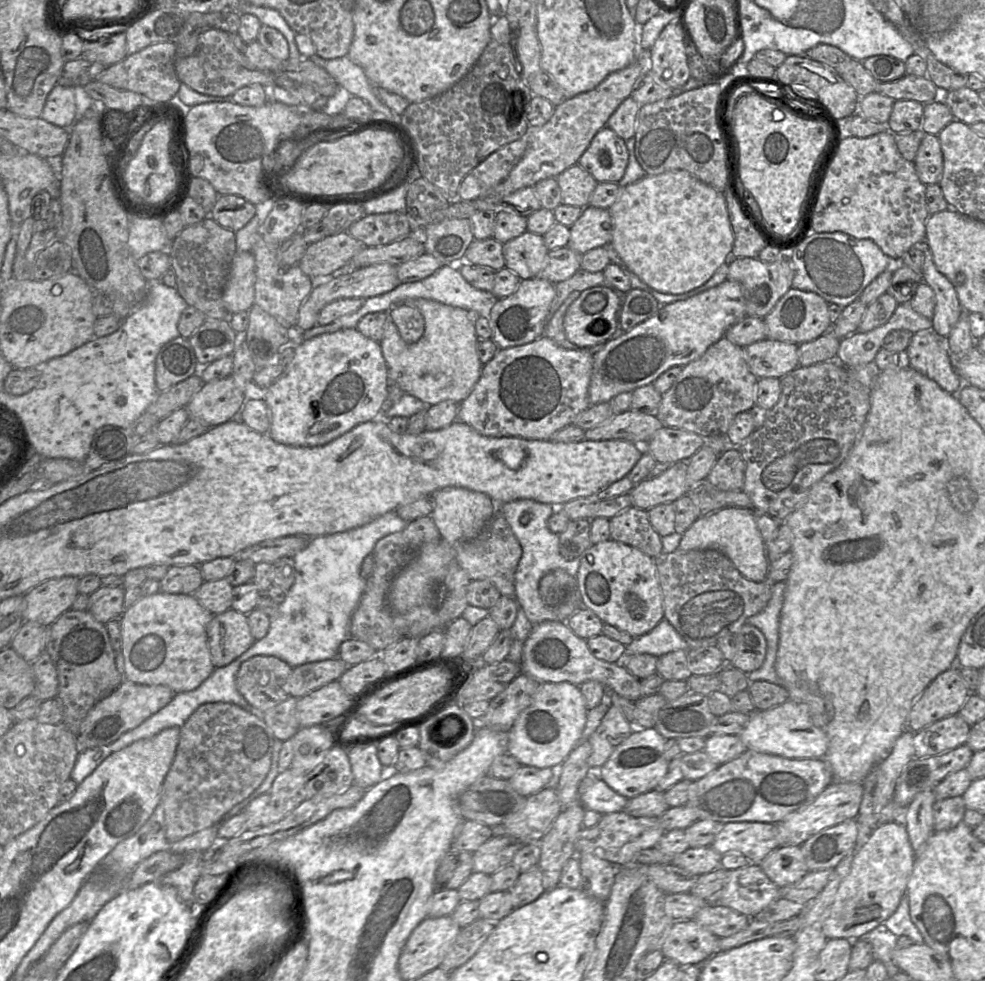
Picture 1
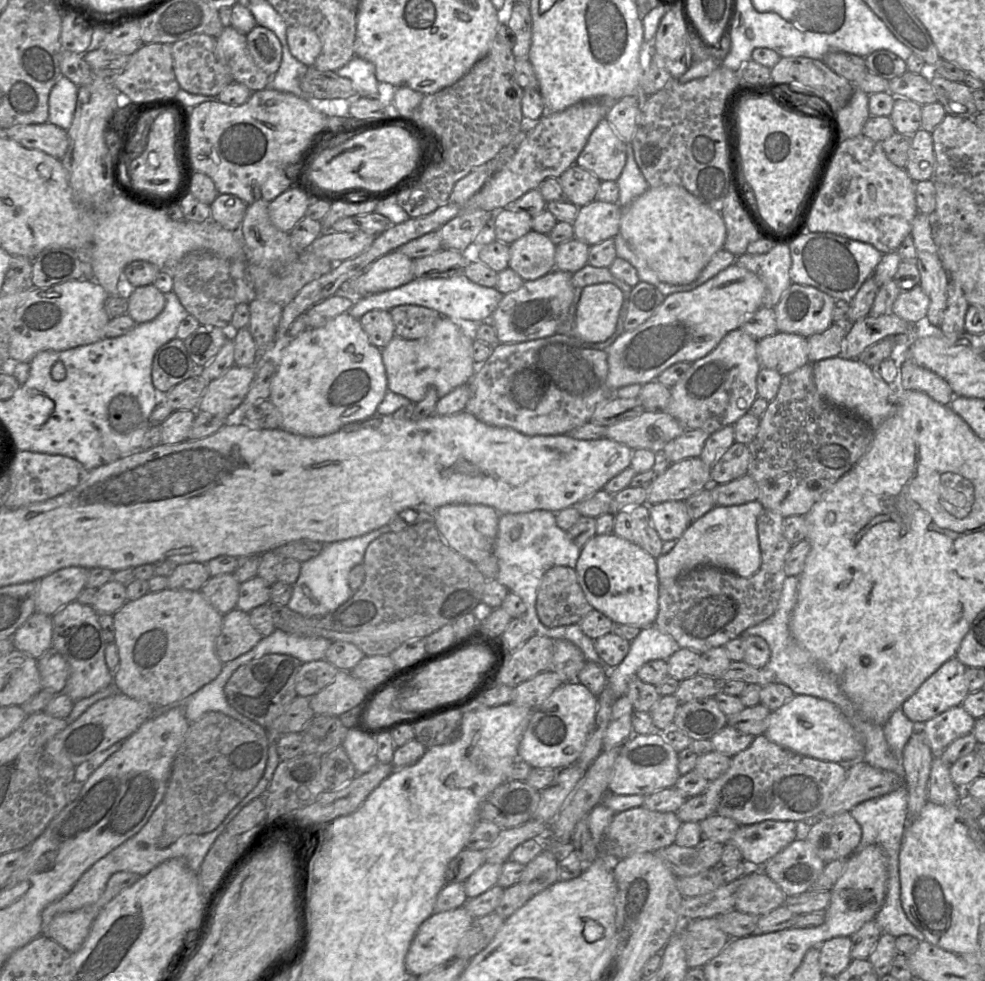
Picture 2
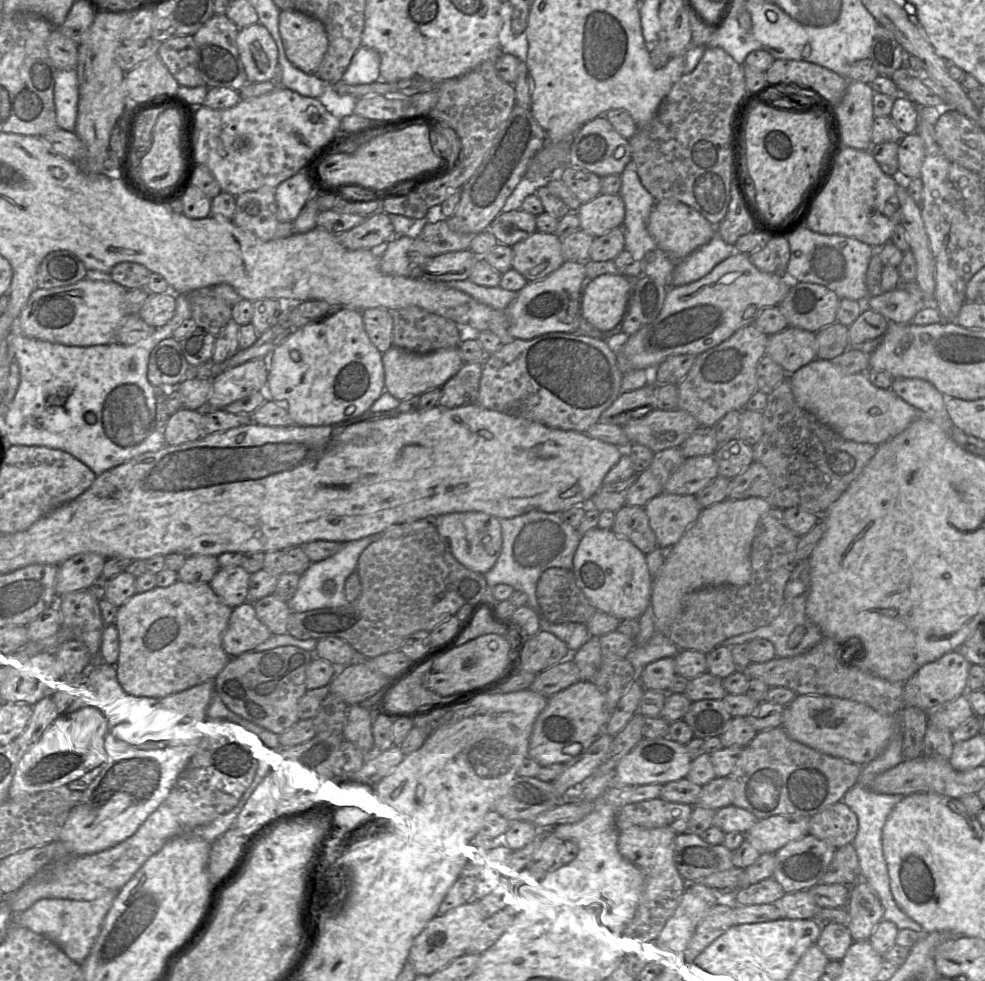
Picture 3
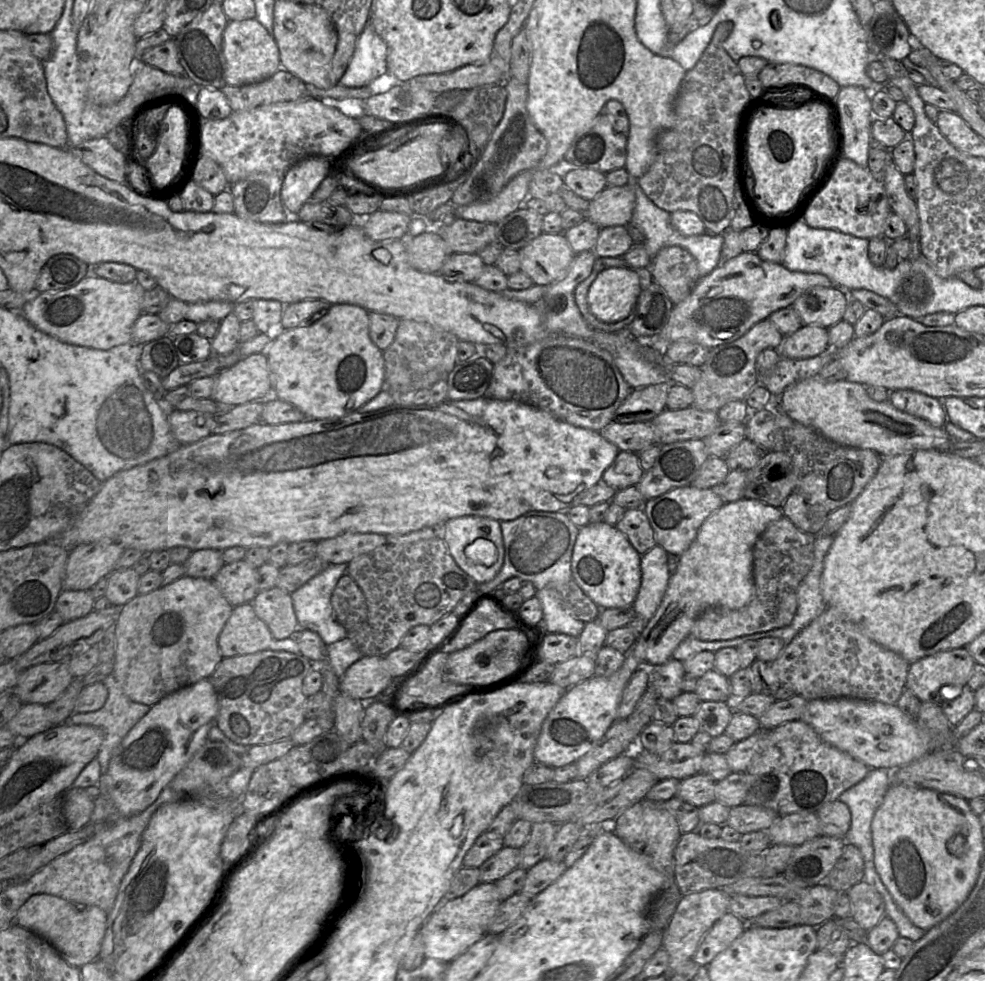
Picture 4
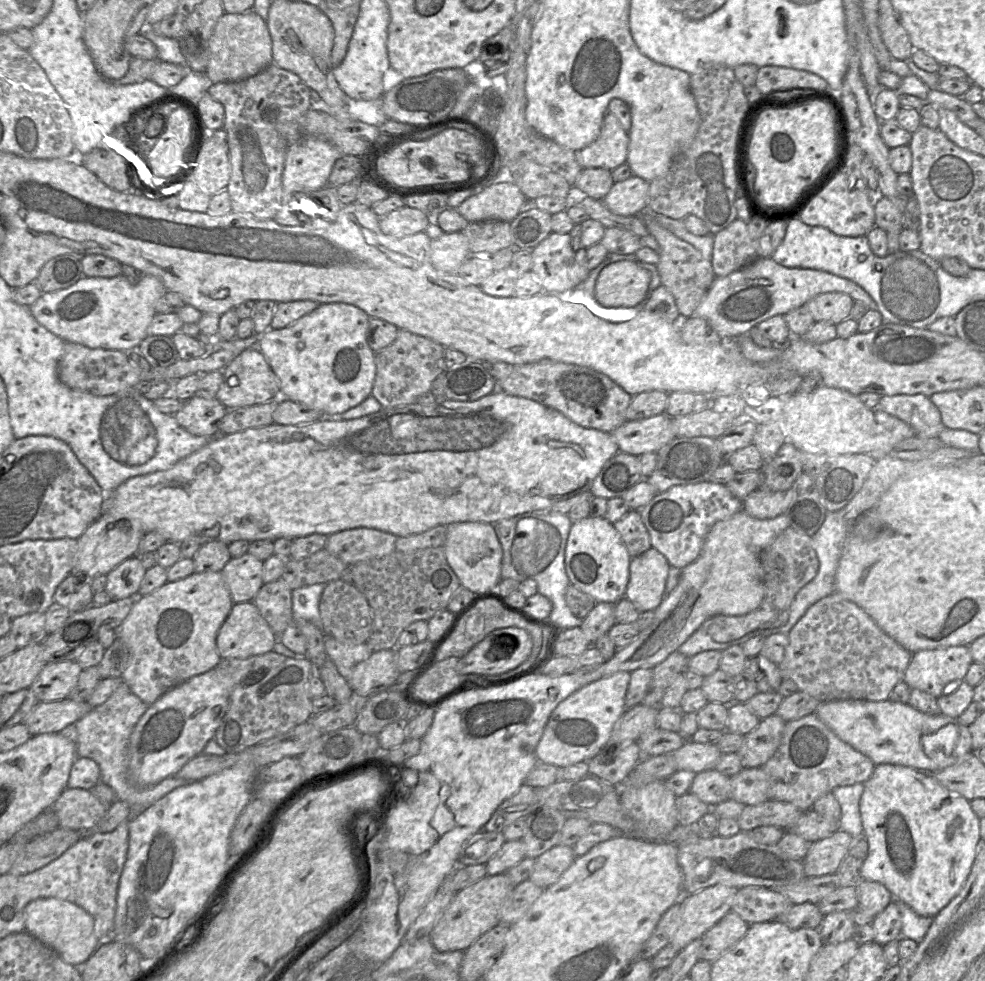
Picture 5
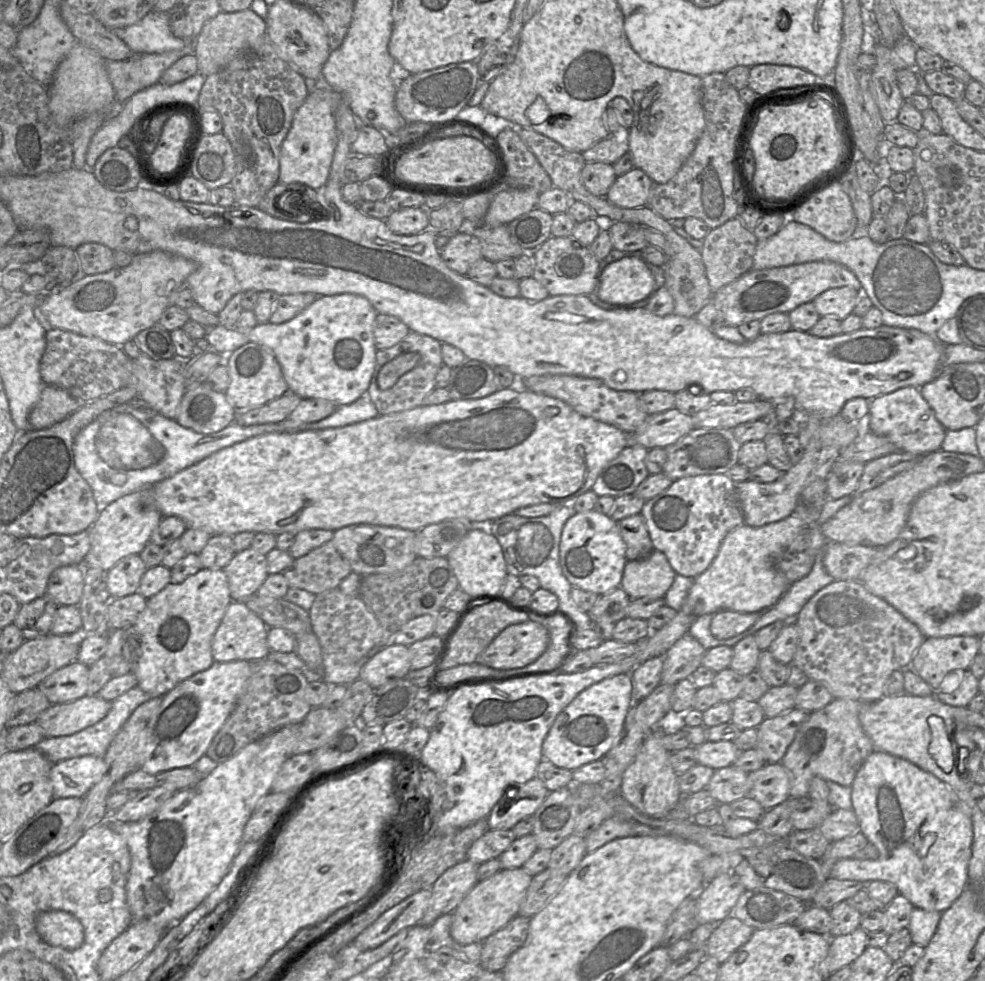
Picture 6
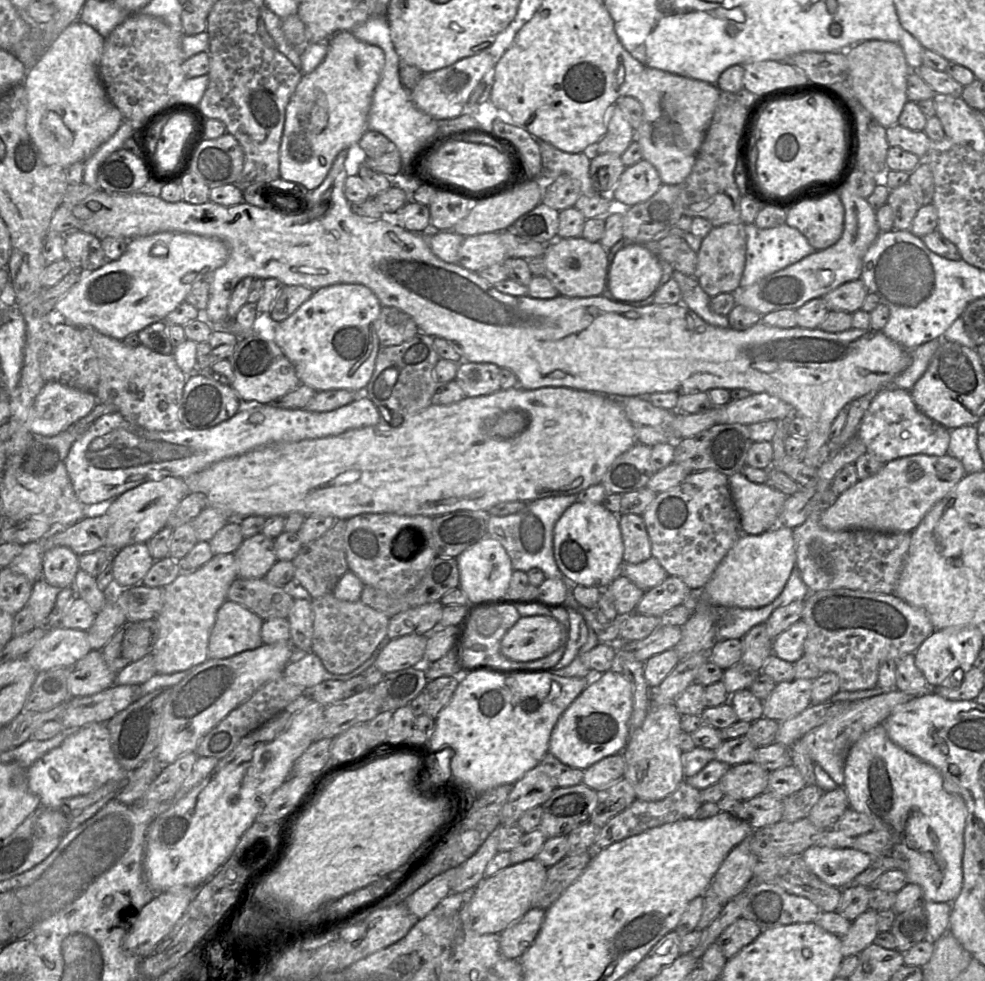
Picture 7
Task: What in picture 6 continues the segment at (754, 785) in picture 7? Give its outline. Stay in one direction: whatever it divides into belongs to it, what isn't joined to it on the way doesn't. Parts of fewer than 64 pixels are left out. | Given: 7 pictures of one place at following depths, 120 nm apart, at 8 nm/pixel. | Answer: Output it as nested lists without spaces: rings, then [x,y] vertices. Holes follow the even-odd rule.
[[[733,765],[715,770],[706,790],[718,804],[731,804],[748,796],[748,773]]]

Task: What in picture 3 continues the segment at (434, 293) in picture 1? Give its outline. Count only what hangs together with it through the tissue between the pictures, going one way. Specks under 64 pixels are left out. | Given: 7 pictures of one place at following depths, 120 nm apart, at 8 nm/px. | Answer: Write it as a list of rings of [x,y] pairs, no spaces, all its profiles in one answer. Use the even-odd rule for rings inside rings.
[[[469,279],[446,281],[448,286],[458,289],[477,301],[490,306],[493,309],[506,310],[516,298],[517,292],[497,287],[487,287],[473,283]]]

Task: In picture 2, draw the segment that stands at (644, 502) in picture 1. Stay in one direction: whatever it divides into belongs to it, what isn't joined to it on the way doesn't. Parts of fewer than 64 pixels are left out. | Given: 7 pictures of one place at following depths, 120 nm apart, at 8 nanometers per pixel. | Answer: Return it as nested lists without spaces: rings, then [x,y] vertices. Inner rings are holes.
[[[700,457],[670,464],[647,488],[648,506],[665,501],[686,501],[711,484],[711,467]]]

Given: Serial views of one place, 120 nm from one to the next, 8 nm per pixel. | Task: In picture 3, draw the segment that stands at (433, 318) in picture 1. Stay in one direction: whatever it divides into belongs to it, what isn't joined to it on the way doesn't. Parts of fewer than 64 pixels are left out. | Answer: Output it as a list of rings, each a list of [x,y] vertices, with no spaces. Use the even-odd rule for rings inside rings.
[[[392,345],[383,352],[385,391],[399,401],[411,396],[420,396],[430,389],[441,388],[463,365],[464,361],[458,347],[428,354],[415,354]]]

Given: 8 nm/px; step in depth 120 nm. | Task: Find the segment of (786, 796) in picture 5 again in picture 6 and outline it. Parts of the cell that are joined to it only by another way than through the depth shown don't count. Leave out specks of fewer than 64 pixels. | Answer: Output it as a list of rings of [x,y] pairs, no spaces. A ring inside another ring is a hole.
[[[834,698],[822,709],[811,713],[799,727],[784,757],[778,762],[790,776],[791,798],[807,797],[810,782],[814,777],[851,787],[858,770],[875,750],[859,720],[860,711],[865,703],[871,702]]]

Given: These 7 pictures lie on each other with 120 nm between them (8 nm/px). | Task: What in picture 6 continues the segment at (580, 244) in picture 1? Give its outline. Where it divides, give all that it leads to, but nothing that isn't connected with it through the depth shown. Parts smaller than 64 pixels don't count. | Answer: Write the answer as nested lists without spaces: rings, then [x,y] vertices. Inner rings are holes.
[[[633,167],[617,176],[612,183],[606,199],[621,208],[638,208],[648,204],[654,182],[641,169]]]

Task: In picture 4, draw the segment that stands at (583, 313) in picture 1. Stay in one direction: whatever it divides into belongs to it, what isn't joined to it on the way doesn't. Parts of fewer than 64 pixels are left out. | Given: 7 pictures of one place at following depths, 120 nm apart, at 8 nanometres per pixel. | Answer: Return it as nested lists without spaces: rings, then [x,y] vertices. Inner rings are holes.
[[[611,267],[598,274],[589,288],[587,301],[592,314],[605,323],[624,320],[632,310],[636,311],[641,293],[640,279],[636,272],[621,267]]]

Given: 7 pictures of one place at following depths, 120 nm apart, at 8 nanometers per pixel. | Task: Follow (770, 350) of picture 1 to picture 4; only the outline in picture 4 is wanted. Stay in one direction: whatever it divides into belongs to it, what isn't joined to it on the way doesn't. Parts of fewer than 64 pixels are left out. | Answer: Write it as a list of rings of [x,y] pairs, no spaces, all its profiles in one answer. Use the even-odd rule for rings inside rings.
[[[803,325],[793,334],[785,336],[779,352],[789,359],[807,359],[818,356],[828,348],[828,329],[816,325]]]

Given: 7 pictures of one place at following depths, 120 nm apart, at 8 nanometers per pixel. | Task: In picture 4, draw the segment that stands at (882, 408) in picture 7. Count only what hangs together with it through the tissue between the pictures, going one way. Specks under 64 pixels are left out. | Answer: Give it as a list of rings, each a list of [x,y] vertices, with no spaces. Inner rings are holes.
[[[913,390],[890,392],[888,401],[898,410],[921,418],[932,426],[942,428],[947,415],[942,400]]]

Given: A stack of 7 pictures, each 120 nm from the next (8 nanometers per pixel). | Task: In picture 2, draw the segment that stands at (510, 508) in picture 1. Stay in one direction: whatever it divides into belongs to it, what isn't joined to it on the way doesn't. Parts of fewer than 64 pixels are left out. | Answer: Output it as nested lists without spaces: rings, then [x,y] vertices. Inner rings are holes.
[[[534,510],[526,513],[500,513],[498,533],[493,554],[498,561],[496,580],[517,594],[526,606],[525,615],[534,628],[534,634],[547,636],[552,640],[566,639],[583,652],[586,661],[604,665],[595,650],[594,640],[588,637],[579,624],[559,627],[546,627],[536,611],[536,596],[544,573],[554,566],[568,566],[575,569],[581,548],[569,537],[568,531],[556,523],[556,513],[547,510]]]

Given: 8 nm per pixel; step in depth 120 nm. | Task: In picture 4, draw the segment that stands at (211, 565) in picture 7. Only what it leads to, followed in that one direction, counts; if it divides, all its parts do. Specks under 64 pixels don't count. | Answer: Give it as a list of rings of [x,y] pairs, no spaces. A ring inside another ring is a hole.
[[[182,576],[174,582],[162,585],[146,594],[137,594],[134,598],[119,608],[116,616],[116,621],[112,627],[115,633],[115,656],[114,656],[114,670],[113,674],[117,682],[120,684],[124,693],[134,702],[153,706],[165,696],[176,692],[184,687],[193,685],[203,678],[210,678],[215,671],[218,664],[223,659],[218,647],[218,637],[229,619],[233,610],[233,606],[222,595],[219,588],[215,585],[212,579],[194,578],[189,576]]]

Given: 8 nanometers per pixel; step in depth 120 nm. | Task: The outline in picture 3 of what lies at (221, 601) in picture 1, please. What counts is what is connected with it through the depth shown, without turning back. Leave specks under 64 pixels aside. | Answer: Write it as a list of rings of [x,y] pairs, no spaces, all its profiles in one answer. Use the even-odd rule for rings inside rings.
[[[242,566],[220,568],[209,584],[218,598],[234,609],[247,602],[250,575]]]

